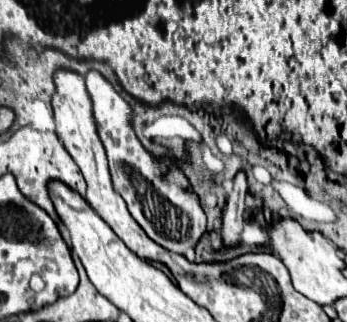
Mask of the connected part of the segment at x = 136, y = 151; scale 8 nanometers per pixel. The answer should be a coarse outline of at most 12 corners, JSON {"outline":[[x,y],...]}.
{"outline":[[85,75],[113,187],[143,231],[195,249],[207,215],[171,157],[133,129],[131,105]]}

